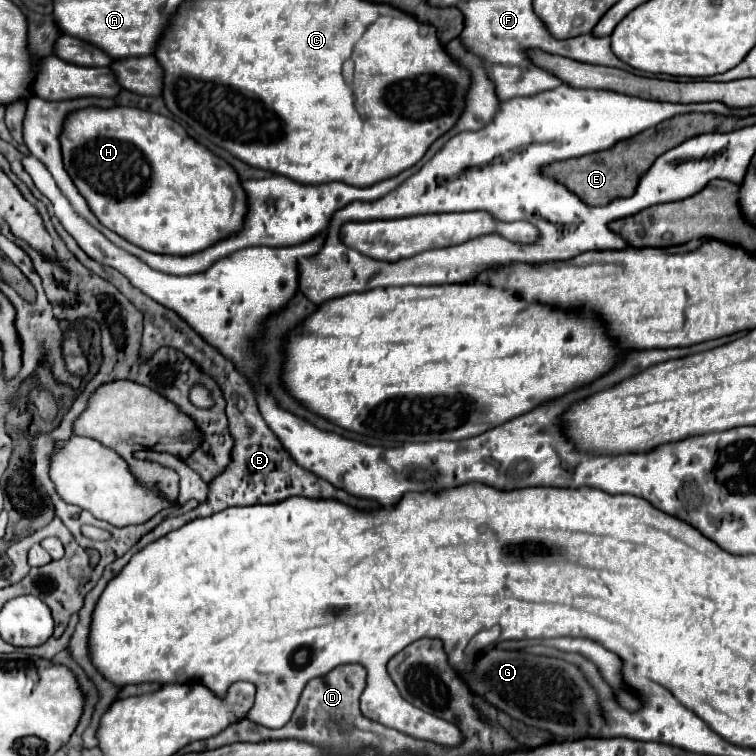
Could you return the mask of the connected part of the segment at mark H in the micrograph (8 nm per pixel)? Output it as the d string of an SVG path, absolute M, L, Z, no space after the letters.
M90 106L66 116L58 140L66 172L102 226L148 252L186 256L204 250L242 228L246 194L236 172L222 158L194 142L178 122L166 116L132 106Z

